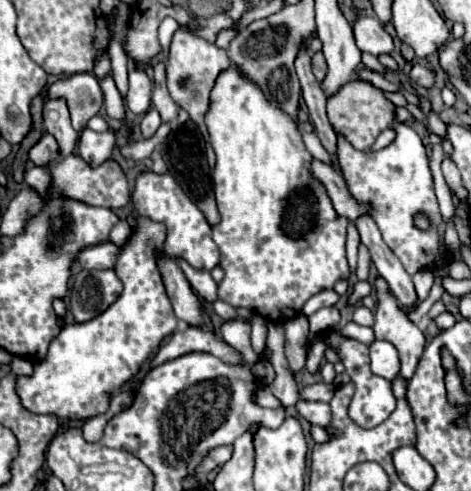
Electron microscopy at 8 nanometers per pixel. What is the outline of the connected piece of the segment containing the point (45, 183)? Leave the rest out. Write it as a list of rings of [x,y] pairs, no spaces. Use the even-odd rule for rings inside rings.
[[[35,167],[35,169],[29,169],[25,173],[25,183],[31,185],[33,189],[37,189],[41,195],[47,193],[47,187],[49,187],[49,169],[47,167]]]

